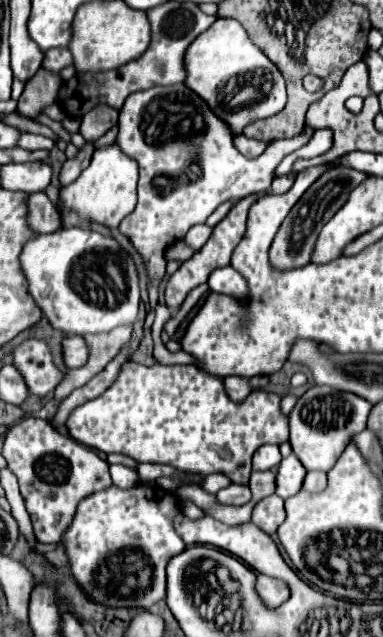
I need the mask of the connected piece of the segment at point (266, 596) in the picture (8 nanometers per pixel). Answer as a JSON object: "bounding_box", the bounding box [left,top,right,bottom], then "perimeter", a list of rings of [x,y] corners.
{"bounding_box":[256,573,288,609],"perimeter":[[[260,573],[256,575],[256,593],[268,609],[276,609],[288,599],[288,587],[284,585],[284,581]]]}

